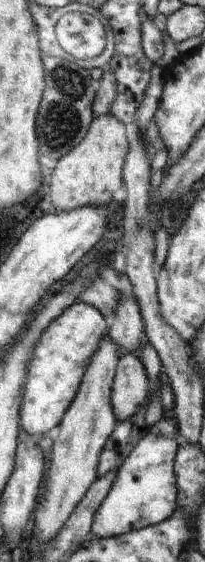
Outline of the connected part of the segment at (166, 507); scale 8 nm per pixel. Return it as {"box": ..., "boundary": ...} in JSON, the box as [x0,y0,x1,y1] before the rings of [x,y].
{"box":[91,416,180,539],"boundary":[[[169,416],[148,427],[145,437],[139,440],[128,458],[122,461],[108,495],[95,513],[91,525],[95,539],[119,537],[130,531],[158,525],[172,517],[178,499],[174,467],[180,438],[178,425]]]}

